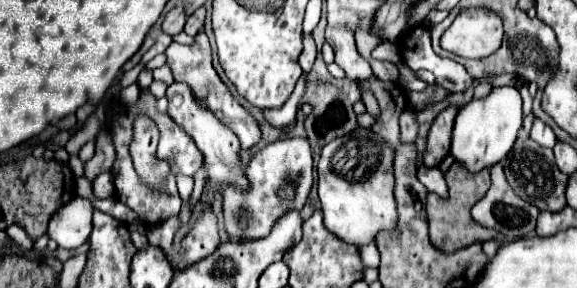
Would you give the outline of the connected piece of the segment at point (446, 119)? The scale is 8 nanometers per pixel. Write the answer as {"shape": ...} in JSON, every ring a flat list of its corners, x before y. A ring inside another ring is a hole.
{"shape":[[447,107,443,109,431,129,429,129,429,135,427,135,427,145,425,145,425,151,423,151,423,165,425,167,437,167,445,155,449,153,449,145,451,145,451,129,453,129,453,121,455,121,455,115,457,115,457,107]]}

